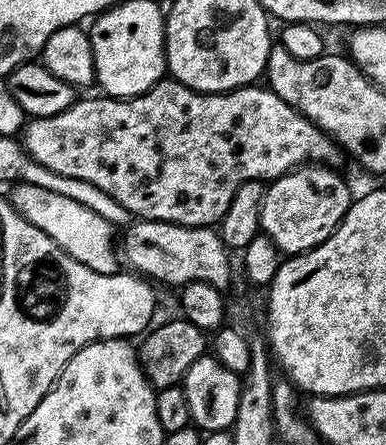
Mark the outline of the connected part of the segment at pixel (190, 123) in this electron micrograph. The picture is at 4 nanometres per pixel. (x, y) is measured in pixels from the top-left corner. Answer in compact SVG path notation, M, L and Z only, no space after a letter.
M162 80L134 98L100 97L74 101L71 108L55 116L29 118L23 127L23 149L59 176L75 176L103 188L141 220L213 228L231 208L231 200L244 182L272 180L306 163L333 168L343 158L341 147L325 131L261 84L223 94L200 94L182 82Z

